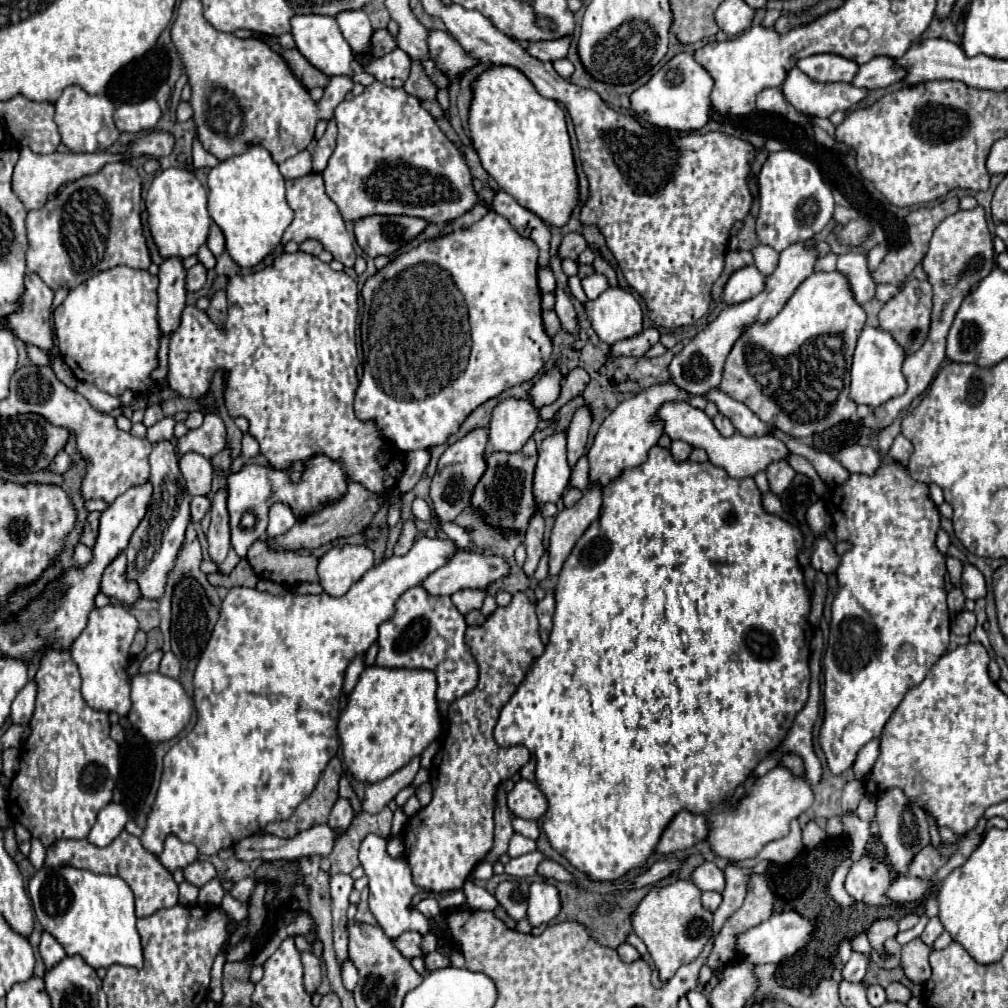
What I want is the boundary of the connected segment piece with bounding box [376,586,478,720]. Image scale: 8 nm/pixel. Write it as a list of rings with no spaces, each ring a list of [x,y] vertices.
[[[424,586],[406,590],[396,602],[396,614],[380,626],[380,652],[376,666],[432,670],[438,678],[438,712],[446,718],[452,700],[472,692],[478,680],[478,664],[464,642],[466,620],[448,596],[432,596]]]

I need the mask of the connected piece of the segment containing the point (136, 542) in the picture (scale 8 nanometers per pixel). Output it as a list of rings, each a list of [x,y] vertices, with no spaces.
[[[162,440],[152,444],[150,454],[150,482],[152,482],[152,502],[144,520],[134,530],[130,544],[126,548],[128,570],[126,578],[136,580],[144,598],[160,598],[164,594],[166,578],[174,566],[178,550],[184,542],[184,532],[190,522],[190,492],[186,490],[182,472],[178,468],[178,458],[174,452],[174,444],[170,440]]]

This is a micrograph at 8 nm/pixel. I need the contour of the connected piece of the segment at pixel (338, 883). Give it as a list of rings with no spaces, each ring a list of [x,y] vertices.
[[[336,874],[330,880],[332,894],[332,930],[334,930],[334,952],[338,964],[342,966],[348,960],[348,936],[346,936],[346,910],[350,906],[348,896],[354,888],[354,880],[348,874]]]

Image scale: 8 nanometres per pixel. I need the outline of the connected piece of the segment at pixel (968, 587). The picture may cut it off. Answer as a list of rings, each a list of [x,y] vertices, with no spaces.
[[[966,564],[964,566],[964,572],[962,572],[962,592],[964,592],[966,598],[972,598],[972,600],[986,596],[984,576],[972,564]]]

